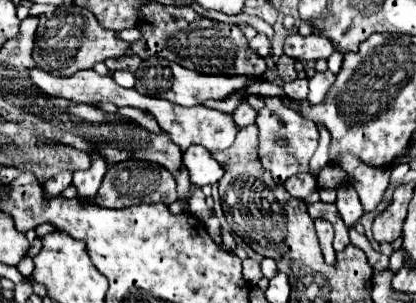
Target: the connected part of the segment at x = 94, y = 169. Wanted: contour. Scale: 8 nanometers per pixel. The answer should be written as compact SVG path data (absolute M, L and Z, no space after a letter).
M89 151L89 159L91 159L91 167L89 169L73 173L73 185L79 191L77 197L81 201L85 201L85 203L93 201L93 197L95 197L95 193L99 189L101 177L105 175L105 169L107 169L107 161L99 151Z

